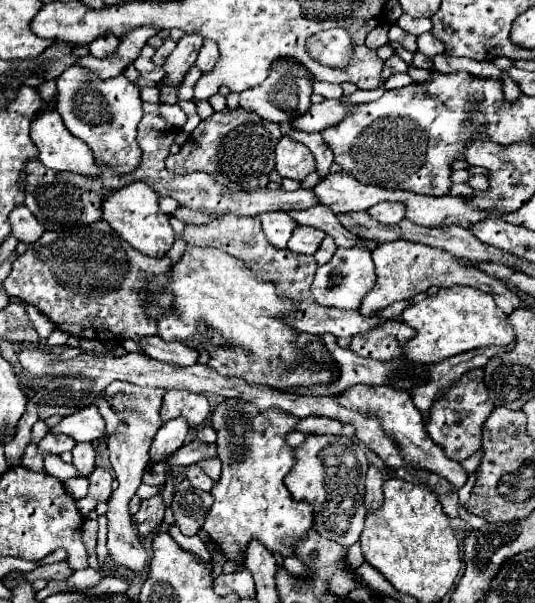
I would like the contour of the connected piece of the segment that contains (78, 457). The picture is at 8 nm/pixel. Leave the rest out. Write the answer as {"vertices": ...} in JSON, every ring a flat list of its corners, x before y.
{"vertices":[[77,443,73,449,73,465,79,469,81,477,87,477,93,471,95,451,91,443]]}

